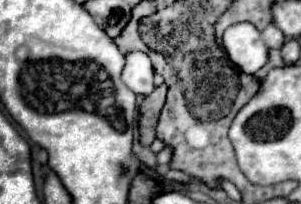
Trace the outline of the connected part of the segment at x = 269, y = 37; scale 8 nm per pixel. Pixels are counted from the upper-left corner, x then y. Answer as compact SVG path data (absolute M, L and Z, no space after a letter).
M269 24L261 32L261 38L263 38L263 42L265 42L267 48L281 48L285 44L285 34L275 24Z

